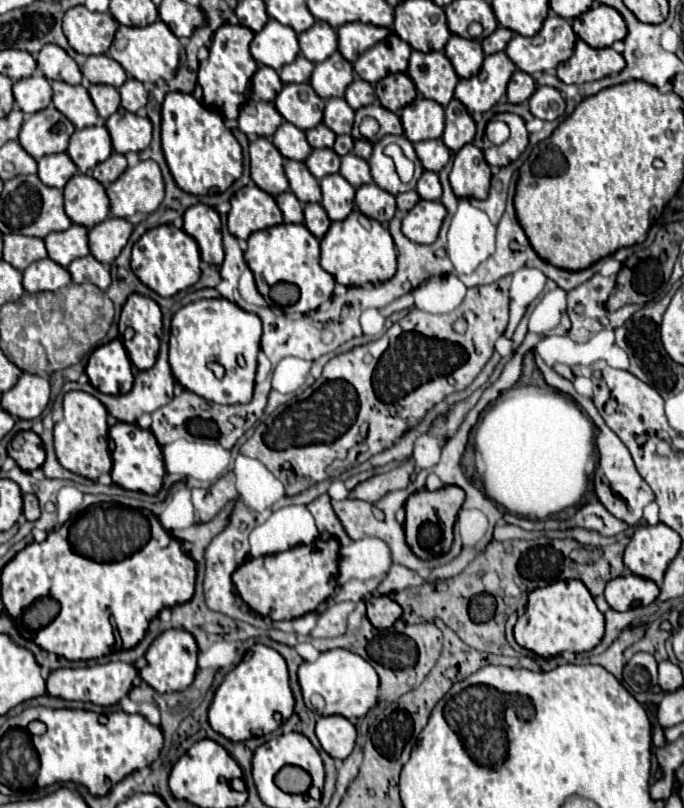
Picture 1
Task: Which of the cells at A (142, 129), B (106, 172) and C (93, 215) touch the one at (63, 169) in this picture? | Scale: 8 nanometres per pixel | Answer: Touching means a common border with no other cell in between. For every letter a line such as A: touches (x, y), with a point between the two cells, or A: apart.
A: apart
B: apart
C: touches (68, 179)

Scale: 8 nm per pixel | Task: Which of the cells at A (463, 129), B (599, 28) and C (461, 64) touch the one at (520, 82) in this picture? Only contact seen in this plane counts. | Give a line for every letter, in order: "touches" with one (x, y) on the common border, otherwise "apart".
A: apart
B: apart
C: apart

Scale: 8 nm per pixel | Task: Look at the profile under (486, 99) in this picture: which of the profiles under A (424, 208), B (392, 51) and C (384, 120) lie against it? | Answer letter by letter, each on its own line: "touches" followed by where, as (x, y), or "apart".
A: apart
B: apart
C: apart

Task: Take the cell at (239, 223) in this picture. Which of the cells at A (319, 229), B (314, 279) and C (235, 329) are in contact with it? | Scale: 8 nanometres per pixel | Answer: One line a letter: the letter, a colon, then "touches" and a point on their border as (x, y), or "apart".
A: apart
B: touches (265, 228)
C: apart

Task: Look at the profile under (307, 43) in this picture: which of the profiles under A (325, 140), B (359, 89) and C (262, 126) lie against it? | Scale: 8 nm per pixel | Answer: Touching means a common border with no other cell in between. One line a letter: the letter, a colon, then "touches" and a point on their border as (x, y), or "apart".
A: apart
B: apart
C: apart

